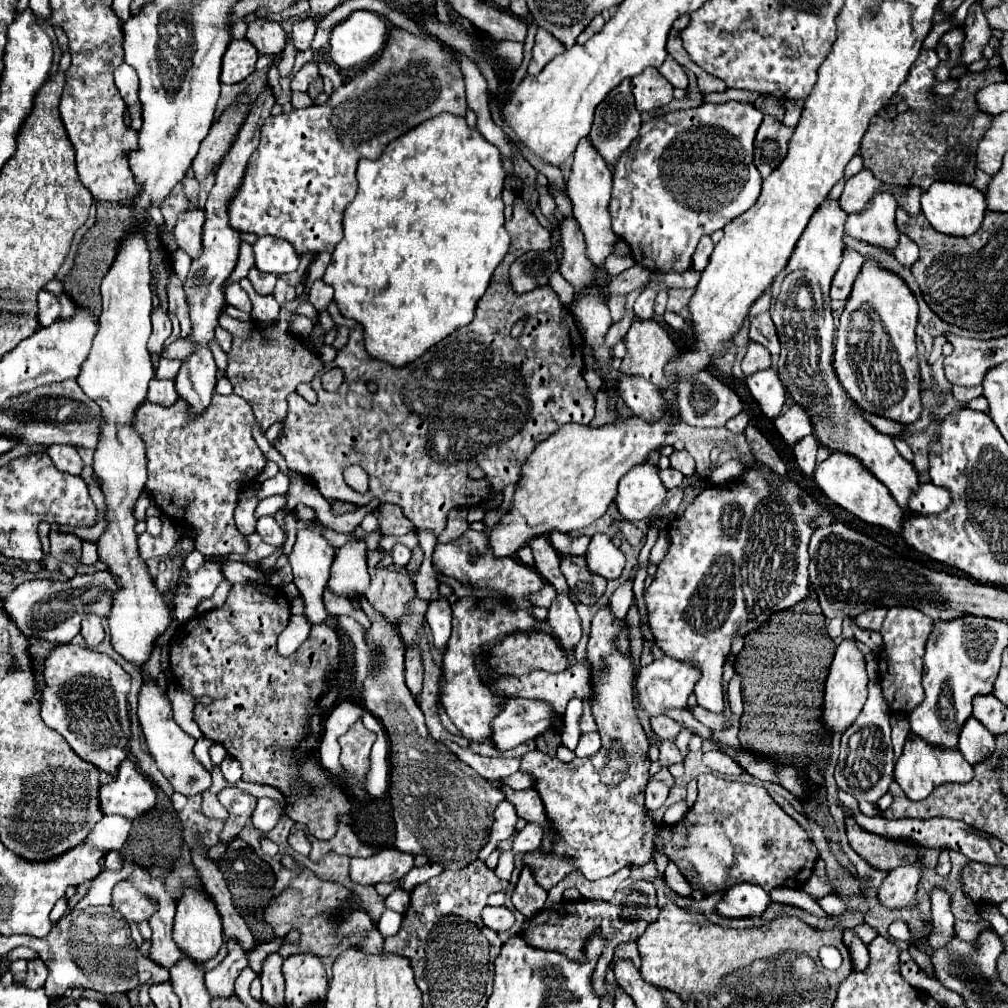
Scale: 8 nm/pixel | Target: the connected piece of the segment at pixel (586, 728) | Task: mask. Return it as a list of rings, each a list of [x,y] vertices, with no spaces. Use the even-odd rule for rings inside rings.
[[[584,700],[584,708],[582,708],[582,716],[580,716],[580,730],[582,732],[594,732],[596,730],[594,714],[592,714],[592,708],[590,708],[588,700]]]

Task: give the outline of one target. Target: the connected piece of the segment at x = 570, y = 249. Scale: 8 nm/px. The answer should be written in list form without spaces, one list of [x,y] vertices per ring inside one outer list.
[[[564,216],[564,220],[560,220],[560,234],[562,234],[562,250],[564,250],[560,274],[578,292],[582,288],[582,284],[590,284],[596,278],[596,272],[594,272],[594,266],[590,264],[590,260],[586,258],[582,232],[580,232],[574,216]]]

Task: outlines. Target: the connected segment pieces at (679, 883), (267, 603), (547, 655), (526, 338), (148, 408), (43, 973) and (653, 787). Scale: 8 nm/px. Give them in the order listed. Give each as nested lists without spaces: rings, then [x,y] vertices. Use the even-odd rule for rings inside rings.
[[[668,862],[666,872],[664,872],[664,882],[666,882],[666,886],[668,886],[674,894],[678,894],[678,896],[690,896],[690,894],[692,894],[690,884],[686,882],[686,878],[682,876],[682,872],[678,870],[678,866],[676,866],[674,862]]]
[[[234,584],[220,608],[214,608],[206,614],[196,614],[178,626],[174,638],[170,640],[170,670],[178,686],[188,690],[192,696],[212,698],[210,706],[196,704],[194,720],[200,724],[204,738],[222,744],[228,756],[240,762],[242,780],[278,788],[286,800],[286,816],[294,822],[306,824],[312,836],[328,840],[338,830],[338,816],[350,814],[354,804],[340,780],[320,766],[318,758],[314,758],[314,752],[310,752],[308,758],[308,774],[300,774],[300,762],[292,756],[294,748],[306,734],[308,716],[316,714],[318,702],[324,696],[330,678],[340,670],[340,640],[328,624],[318,624],[310,628],[306,642],[292,656],[284,658],[276,650],[276,638],[288,626],[288,618],[290,606],[280,588],[258,584],[256,592],[256,588],[252,590],[250,584]]]
[[[542,630],[516,632],[514,636],[506,636],[486,652],[486,662],[496,674],[514,674],[514,676],[528,674],[530,670],[538,670],[538,668],[548,672],[562,672],[570,666],[570,658],[566,656],[566,652],[562,652],[562,648],[558,648],[558,642]]]
[[[516,200],[514,214],[512,220],[506,222],[506,230],[512,234],[510,250],[496,268],[486,294],[478,300],[476,318],[468,326],[456,330],[452,336],[432,346],[422,358],[404,368],[394,368],[366,356],[368,352],[364,350],[362,326],[356,326],[350,330],[348,344],[338,350],[332,362],[324,364],[324,370],[340,368],[344,372],[342,386],[336,392],[322,390],[322,370],[312,380],[312,388],[318,392],[316,404],[308,404],[296,392],[288,396],[288,414],[282,422],[282,432],[272,446],[284,456],[290,470],[314,480],[314,486],[330,504],[340,500],[364,506],[376,498],[382,504],[400,506],[416,530],[430,528],[434,534],[440,534],[452,508],[474,508],[488,498],[488,486],[502,492],[508,484],[518,482],[522,462],[562,424],[576,422],[588,426],[592,422],[594,394],[582,378],[584,340],[574,316],[570,316],[566,306],[560,304],[558,294],[550,286],[518,296],[510,288],[508,280],[510,264],[528,250],[550,248],[552,234],[538,224],[536,216],[526,208],[526,204],[522,204],[522,200]],[[522,318],[526,318],[526,334],[512,340],[510,328]],[[370,382],[376,386],[374,396],[366,392],[366,384]],[[470,460],[478,462],[484,470],[484,480],[474,482],[466,476]],[[352,464],[358,464],[368,472],[370,486],[366,494],[354,492],[342,478],[344,468]]]
[[[214,392],[210,408],[196,420],[188,420],[184,400],[178,400],[170,408],[144,402],[136,412],[136,432],[146,442],[146,452],[148,452],[146,492],[152,496],[152,500],[158,504],[158,508],[166,516],[176,518],[180,526],[186,526],[198,532],[196,550],[208,558],[220,558],[230,552],[244,554],[248,548],[248,544],[244,542],[244,536],[234,526],[234,508],[236,508],[242,486],[252,482],[266,466],[266,458],[252,438],[252,424],[254,424],[252,408],[238,394],[222,396]]]
[[[38,958],[38,960],[30,960],[28,962],[28,974],[26,974],[26,978],[22,980],[22,986],[26,986],[26,988],[40,988],[40,986],[44,986],[44,982],[46,982],[46,976],[48,976],[48,970],[46,970],[46,966],[44,966],[44,962]]]
[[[650,780],[648,788],[646,788],[646,808],[658,810],[664,804],[666,798],[668,798],[668,786],[664,782]]]

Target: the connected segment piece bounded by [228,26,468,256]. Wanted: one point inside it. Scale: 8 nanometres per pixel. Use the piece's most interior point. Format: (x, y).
(298, 182)

